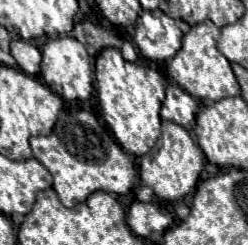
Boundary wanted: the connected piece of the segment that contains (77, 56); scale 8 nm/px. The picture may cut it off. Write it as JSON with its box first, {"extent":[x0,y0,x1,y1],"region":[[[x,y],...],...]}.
{"extent":[41,37,93,101],"region":[[[59,37],[59,39],[49,41],[43,47],[41,77],[65,101],[73,101],[73,99],[85,101],[85,99],[89,99],[89,95],[93,91],[93,69],[89,63],[89,55],[87,55],[85,47],[73,37]]]}

